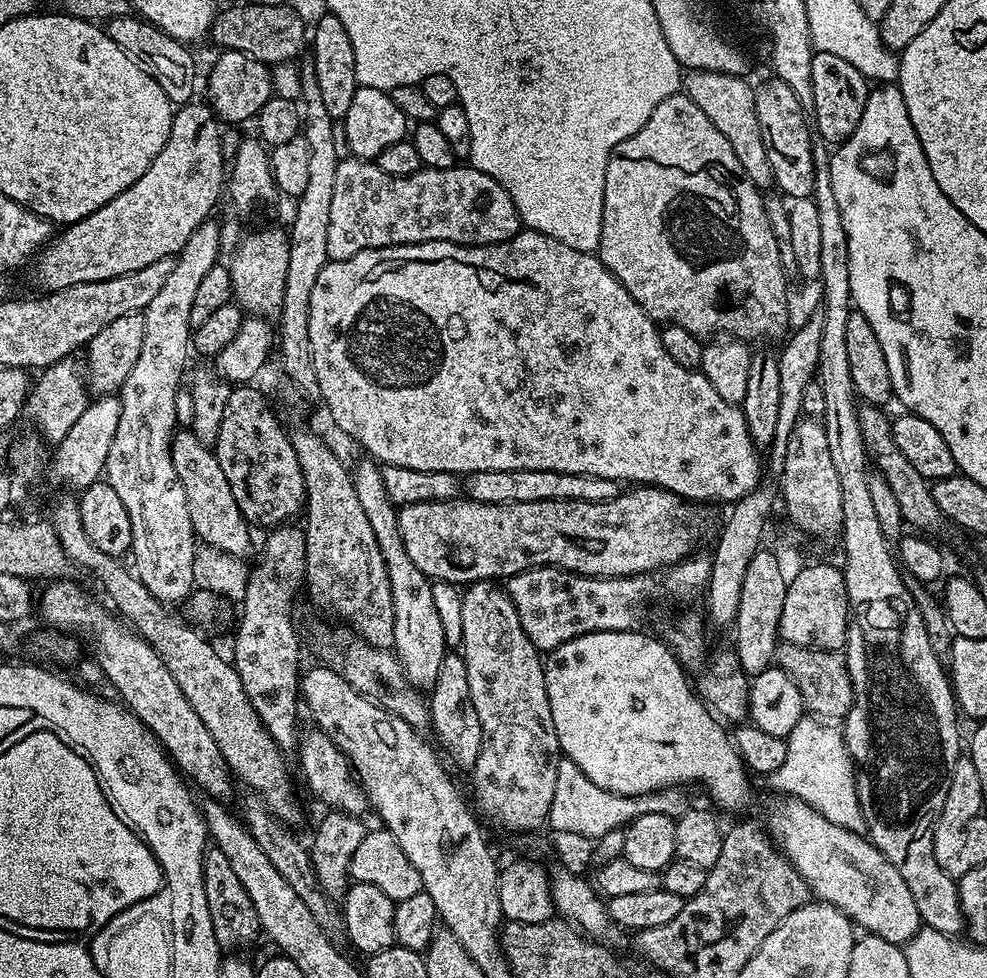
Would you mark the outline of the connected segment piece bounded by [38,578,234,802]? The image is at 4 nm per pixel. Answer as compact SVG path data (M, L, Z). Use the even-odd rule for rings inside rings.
M72 578L51 581L45 588L48 589L38 596L38 616L40 612L41 618L48 623L45 625L52 630L85 628L92 632L96 664L116 687L115 695L124 707L156 735L157 744L168 753L172 763L193 785L196 783L205 792L205 797L227 801L234 777L222 758L222 750L218 750L218 742L210 738L206 722L194 714L194 706L186 702L186 694L178 690L178 682L174 682L170 670L166 670L166 662L162 662L160 655L139 634L125 627L107 607L104 609L96 604L95 598L82 585L75 584Z

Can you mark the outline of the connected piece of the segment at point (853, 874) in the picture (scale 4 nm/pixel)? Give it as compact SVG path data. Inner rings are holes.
M785 795L768 812L766 831L773 844L783 852L786 859L798 870L808 883L808 891L817 901L834 906L848 915L853 925L864 927L865 933L886 938L891 944L905 945L908 939L922 926L918 906L910 898L910 889L902 882L902 874L872 844L871 840L858 833L843 829L828 822L822 814L811 808L807 802Z

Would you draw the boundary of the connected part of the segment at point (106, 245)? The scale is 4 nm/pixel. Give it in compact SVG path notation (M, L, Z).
M196 103L175 109L166 146L134 186L122 190L94 214L67 225L61 236L53 235L36 253L32 276L45 293L118 278L142 270L150 262L175 257L186 246L186 238L213 215L212 207L226 184L226 163L219 150L222 124L211 104Z

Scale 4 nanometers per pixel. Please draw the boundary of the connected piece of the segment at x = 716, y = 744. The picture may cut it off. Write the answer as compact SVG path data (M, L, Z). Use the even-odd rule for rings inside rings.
M644 630L591 632L590 634L582 634L562 646L558 646L553 652L547 653L546 659L543 661L544 681L550 698L550 714L554 714L554 730L558 734L561 753L567 759L572 760L574 766L578 766L578 770L582 770L582 774L586 774L586 778L590 778L590 782L594 782L594 786L602 786L619 796L645 796L648 792L658 792L661 788L688 786L691 780L697 780L712 795L717 809L725 808L728 812L740 812L748 804L748 779L750 776L744 767L744 762L738 754L738 750L732 745L731 735L726 731L726 728L724 732L723 726L725 727L725 725L713 715L708 705L694 691L690 680L684 677L685 665L677 660L676 653L672 651L671 647L663 639L660 640L647 636Z

